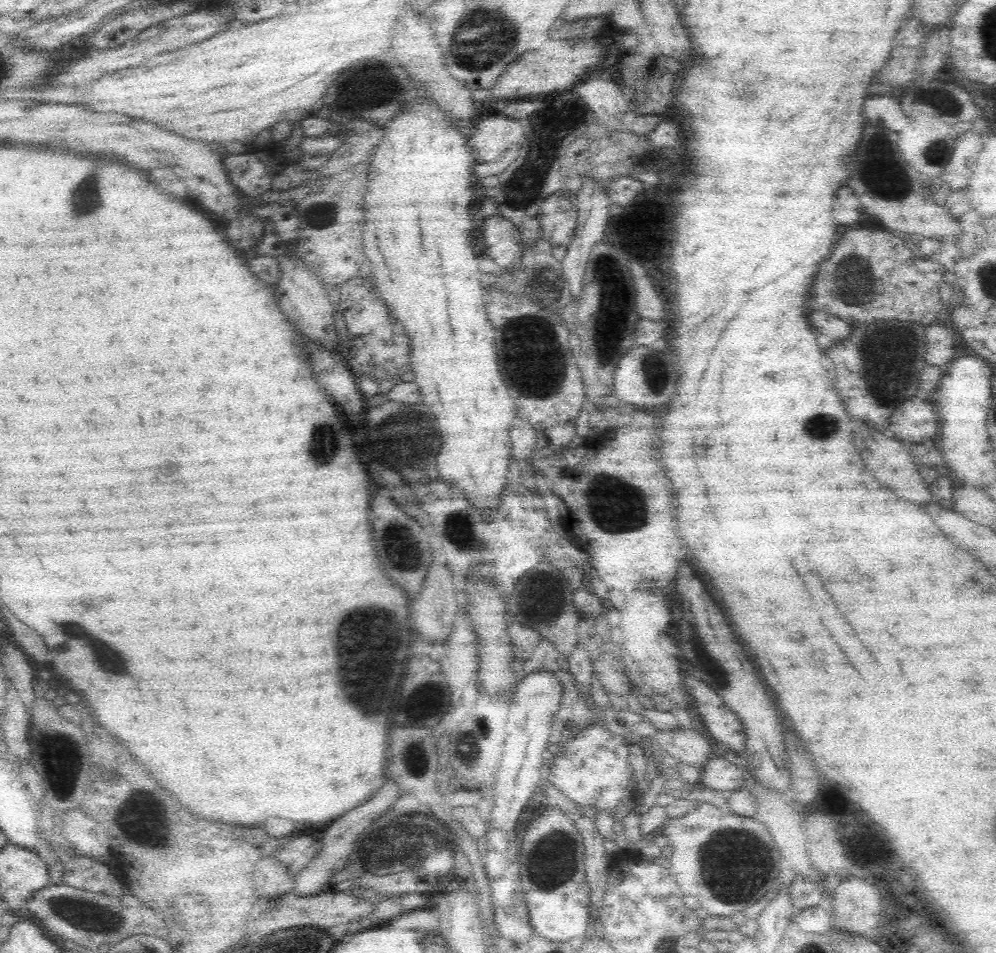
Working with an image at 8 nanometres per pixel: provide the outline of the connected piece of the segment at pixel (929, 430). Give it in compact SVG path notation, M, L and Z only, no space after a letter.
M910 398L890 416L890 426L887 426L886 432L894 439L914 444L932 441L938 432L936 414L926 400Z

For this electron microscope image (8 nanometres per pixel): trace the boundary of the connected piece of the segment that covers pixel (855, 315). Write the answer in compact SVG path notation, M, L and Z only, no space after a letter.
M864 222L860 228L842 230L836 248L820 264L808 302L814 304L814 308L826 308L826 312L834 312L836 318L842 318L848 324L862 320L912 320L926 327L943 317L938 316L942 308L942 300L938 300L938 286L942 284L942 278L948 276L942 276L942 270L945 270L942 265L932 260L918 260L922 256L912 254L915 251L910 244L904 244L902 235L886 230L868 230L870 226L866 224L868 222Z

